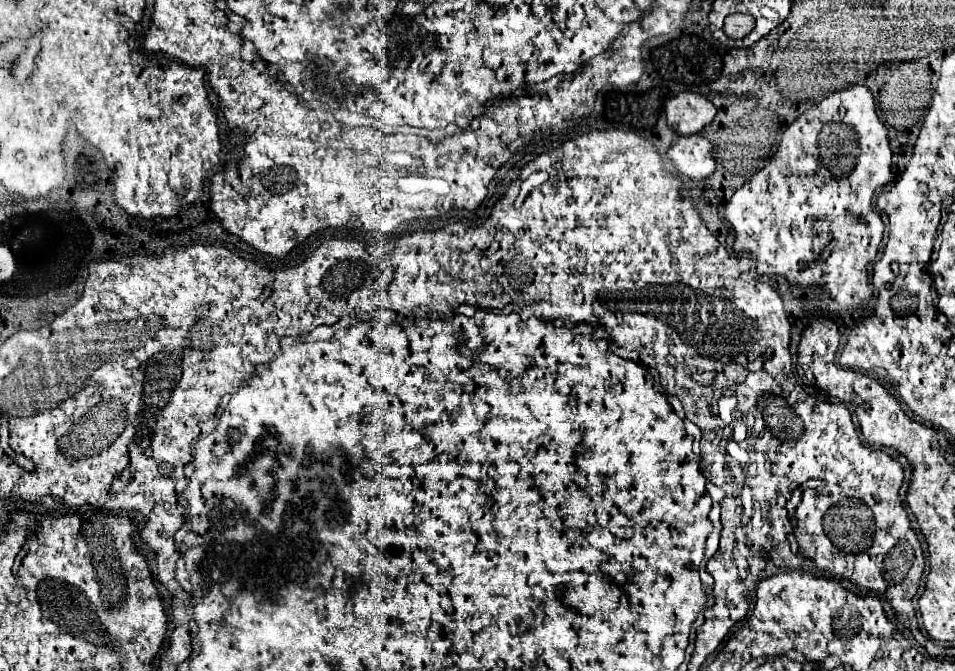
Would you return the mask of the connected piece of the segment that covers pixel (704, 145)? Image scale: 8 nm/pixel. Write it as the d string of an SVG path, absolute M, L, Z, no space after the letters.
M700 134L678 138L666 154L670 164L690 180L704 180L716 170L712 144Z

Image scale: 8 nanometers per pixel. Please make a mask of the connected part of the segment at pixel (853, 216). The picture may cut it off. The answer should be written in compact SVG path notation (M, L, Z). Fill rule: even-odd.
M854 84L832 92L820 104L804 110L784 128L776 152L766 162L762 170L752 174L734 192L724 208L724 216L736 232L734 251L754 256L758 274L780 274L804 290L828 292L834 302L846 308L868 306L872 302L872 288L866 268L876 258L884 236L884 222L874 210L874 196L892 178L888 128L876 114L870 88Z

